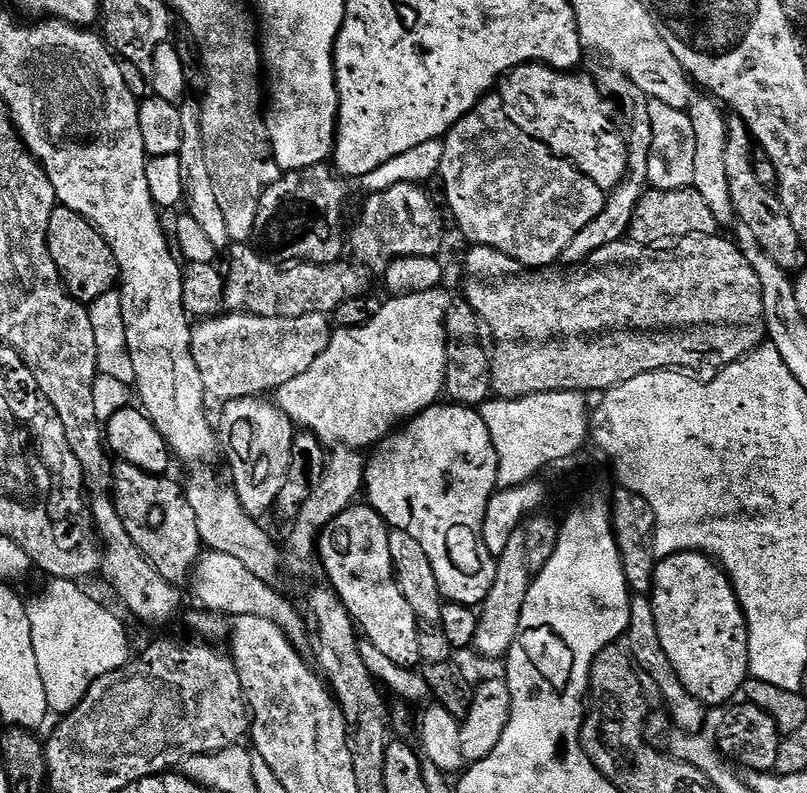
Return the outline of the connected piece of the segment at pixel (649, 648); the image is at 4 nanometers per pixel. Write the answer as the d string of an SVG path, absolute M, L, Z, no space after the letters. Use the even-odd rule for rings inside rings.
M637 595L633 601L632 618L626 633L626 640L629 640L627 643L630 645L630 651L641 673L649 681L652 679L656 683L657 690L664 695L665 702L672 707L672 716L676 719L677 726L685 728L688 732L698 731L704 724L706 705L680 681L680 676L677 674L675 666L666 654L666 650L662 650L662 642L658 638L658 630L656 629L652 601L647 595Z

